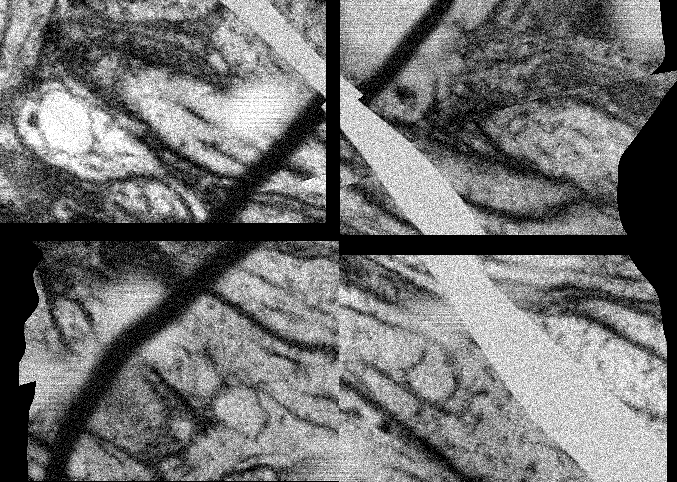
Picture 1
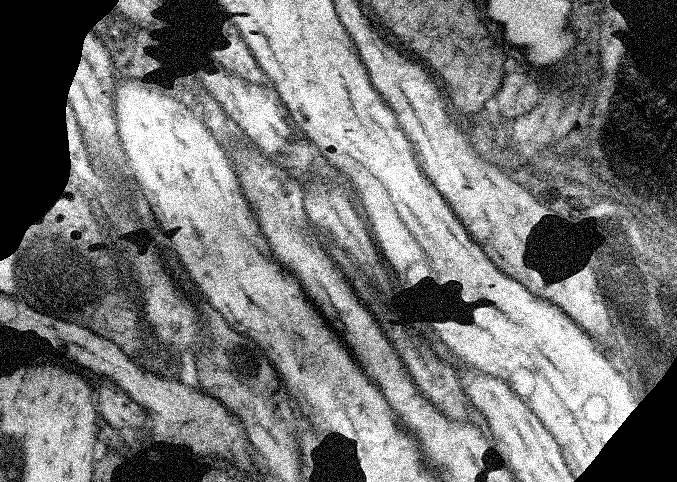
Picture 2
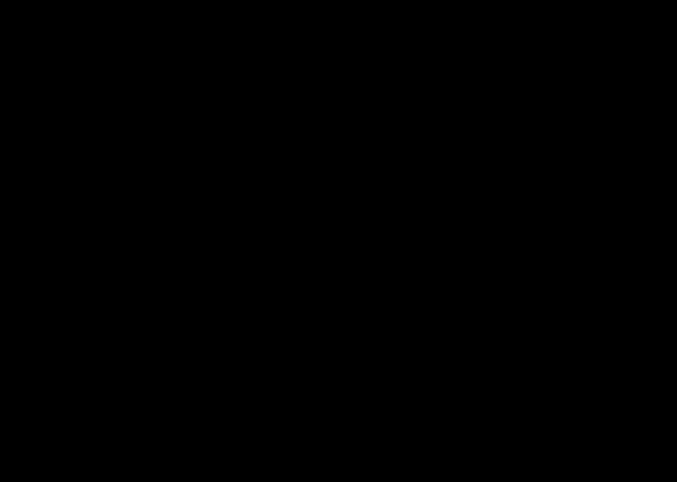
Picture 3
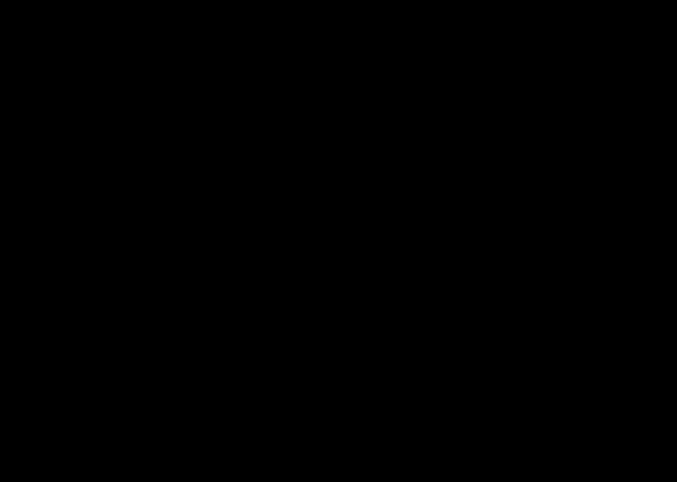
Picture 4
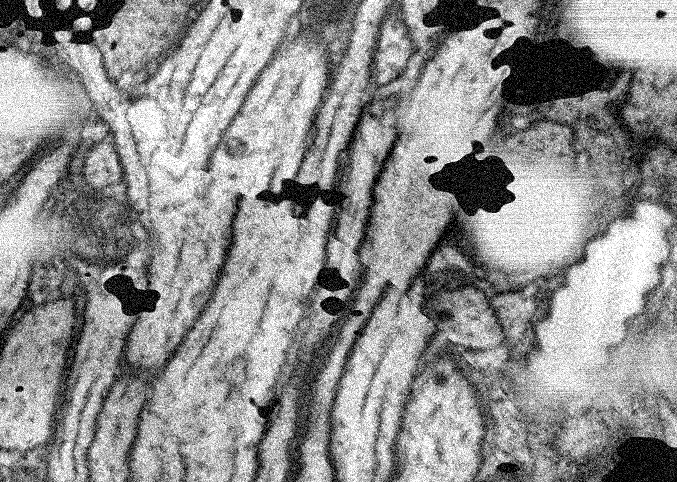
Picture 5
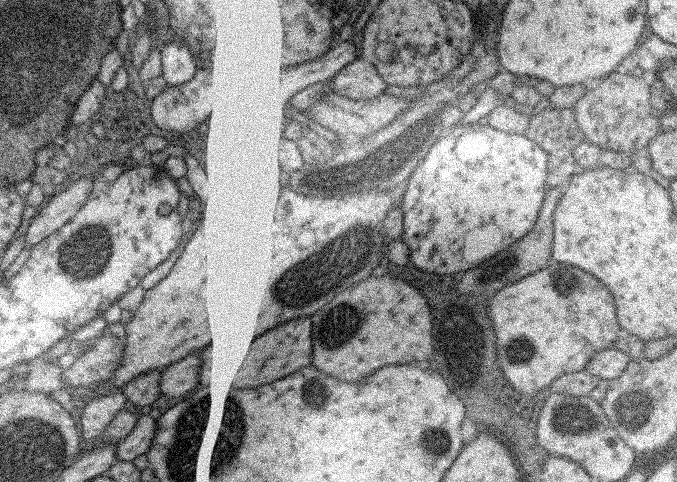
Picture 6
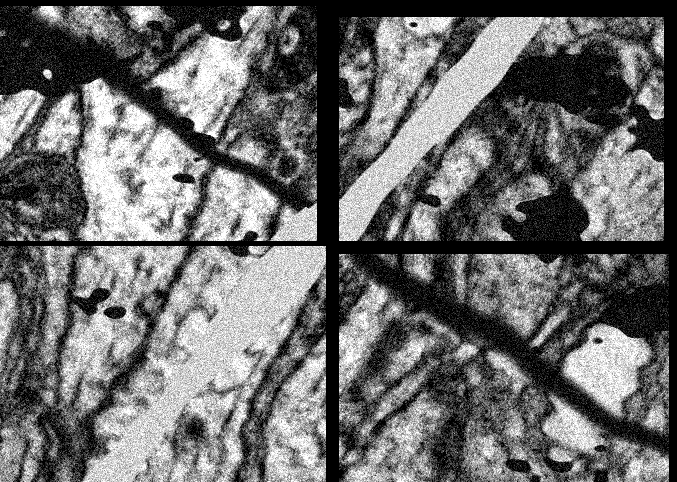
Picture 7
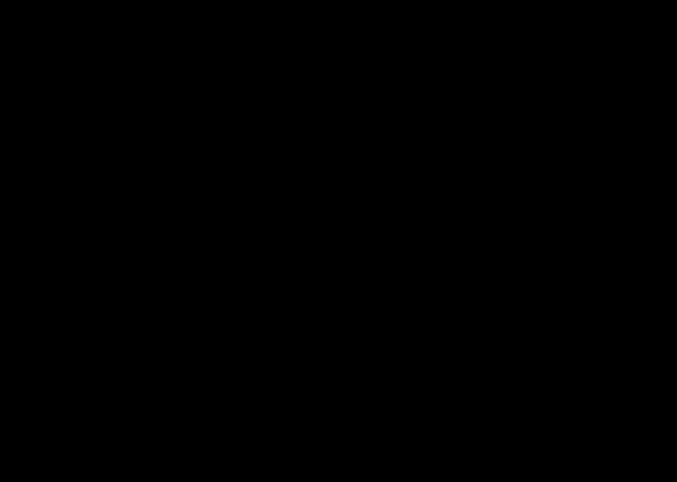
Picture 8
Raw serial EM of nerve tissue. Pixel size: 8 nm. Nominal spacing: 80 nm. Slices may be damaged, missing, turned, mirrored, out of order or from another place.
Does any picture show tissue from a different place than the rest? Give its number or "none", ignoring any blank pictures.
6

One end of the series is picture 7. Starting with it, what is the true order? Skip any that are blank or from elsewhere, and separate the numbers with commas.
7, 1, 5, 2

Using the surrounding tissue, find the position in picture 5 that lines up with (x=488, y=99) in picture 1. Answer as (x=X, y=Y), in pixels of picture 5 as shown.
(x=477, y=422)

